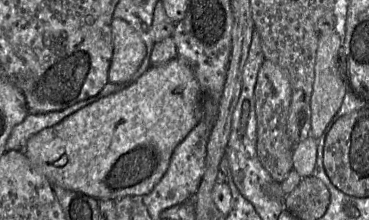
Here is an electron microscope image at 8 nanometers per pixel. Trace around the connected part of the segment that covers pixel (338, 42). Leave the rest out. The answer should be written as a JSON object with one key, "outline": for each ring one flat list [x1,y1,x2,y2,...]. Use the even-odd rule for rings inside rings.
{"outline":[[335,30,319,35,311,95,310,137,316,140,339,111,346,93,346,84,340,75,342,39]]}

